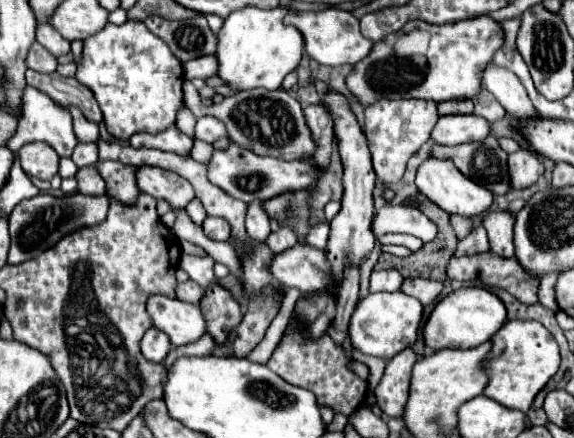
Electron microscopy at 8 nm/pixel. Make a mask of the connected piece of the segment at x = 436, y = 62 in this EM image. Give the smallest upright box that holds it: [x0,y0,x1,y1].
[346,16,502,106]

